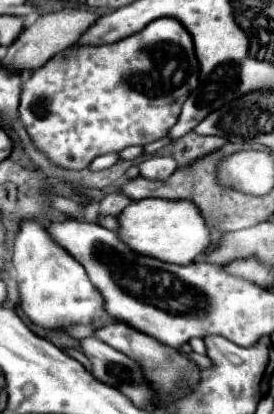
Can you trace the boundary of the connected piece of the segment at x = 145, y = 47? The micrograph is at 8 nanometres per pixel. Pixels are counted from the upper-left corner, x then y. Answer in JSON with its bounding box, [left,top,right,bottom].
[20,17,200,169]

